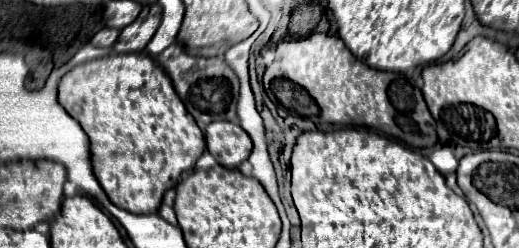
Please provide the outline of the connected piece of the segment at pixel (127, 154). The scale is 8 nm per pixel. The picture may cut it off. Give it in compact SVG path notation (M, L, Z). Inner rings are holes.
M110 53L106 57L82 63L68 71L58 85L58 103L74 117L90 139L90 161L94 177L106 191L108 199L132 213L156 213L162 197L176 185L182 171L195 168L204 151L204 133L196 125L194 117L186 113L180 97L170 85L164 69L148 57L148 53Z

